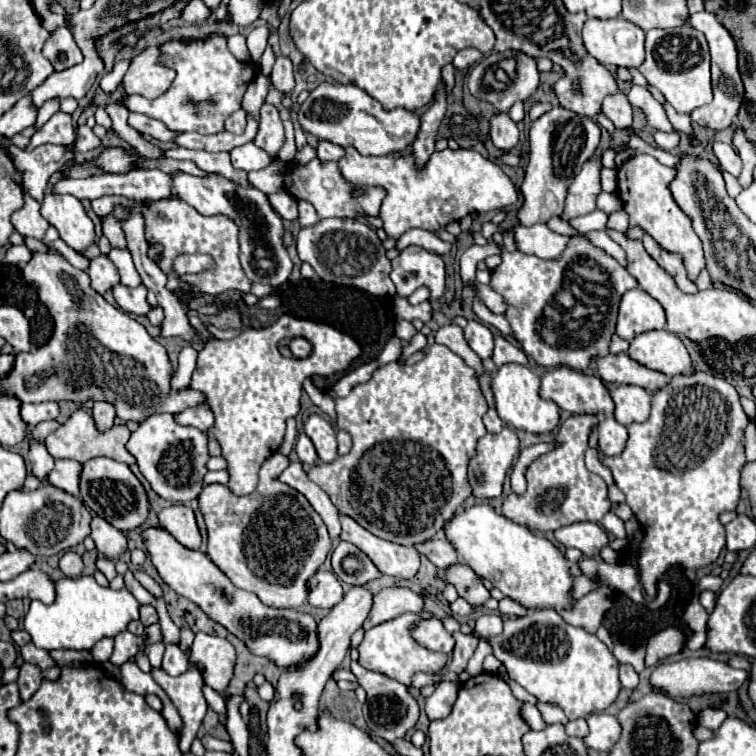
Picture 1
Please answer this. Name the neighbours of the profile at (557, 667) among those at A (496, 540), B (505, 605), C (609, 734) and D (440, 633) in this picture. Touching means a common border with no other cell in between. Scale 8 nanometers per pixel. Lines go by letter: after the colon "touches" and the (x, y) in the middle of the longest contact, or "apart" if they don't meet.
A: touches (545, 607)
B: touches (520, 616)
C: touches (597, 712)
D: apart

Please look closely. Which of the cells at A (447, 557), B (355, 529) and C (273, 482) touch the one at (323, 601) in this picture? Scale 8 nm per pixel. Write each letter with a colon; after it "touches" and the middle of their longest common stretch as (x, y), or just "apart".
A: apart
B: apart
C: touches (309, 587)

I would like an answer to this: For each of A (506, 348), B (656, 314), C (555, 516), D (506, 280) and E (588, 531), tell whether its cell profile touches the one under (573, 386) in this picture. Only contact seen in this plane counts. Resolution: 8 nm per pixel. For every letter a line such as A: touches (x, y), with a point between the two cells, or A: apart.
A: apart
B: apart
C: touches (587, 413)
D: touches (567, 366)
E: apart

